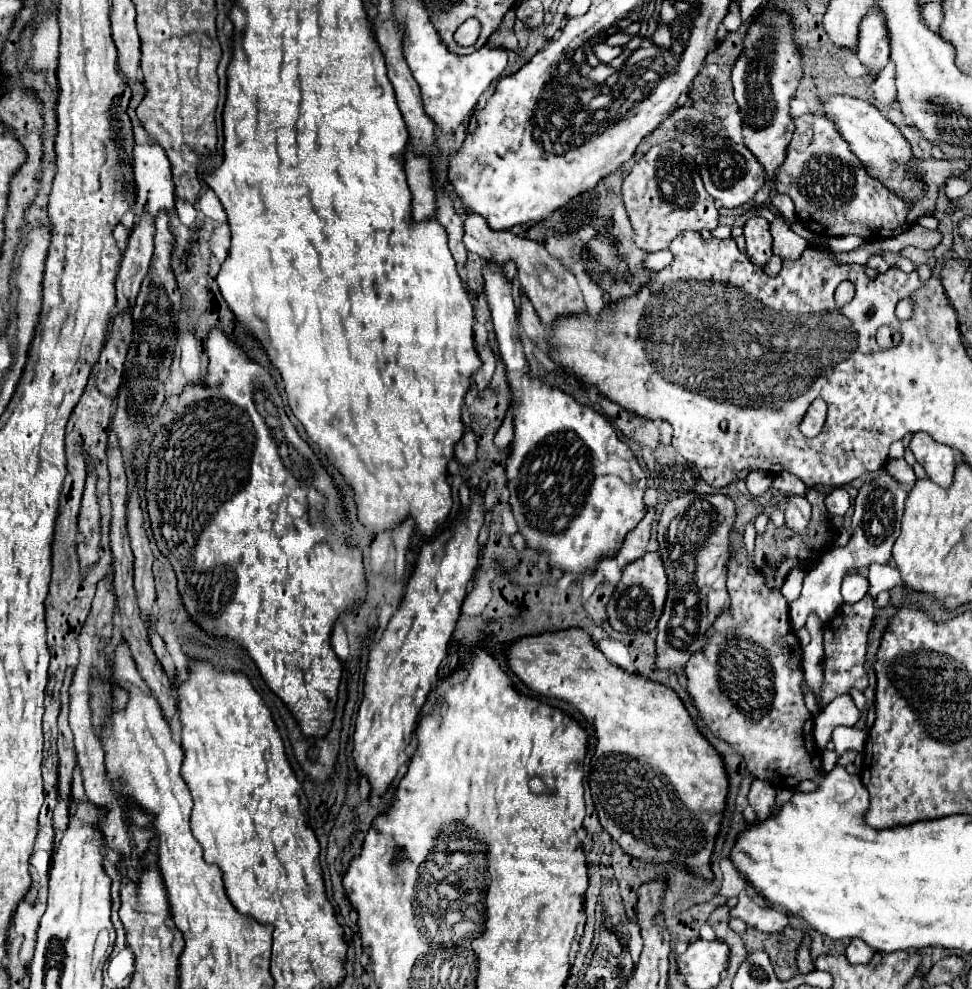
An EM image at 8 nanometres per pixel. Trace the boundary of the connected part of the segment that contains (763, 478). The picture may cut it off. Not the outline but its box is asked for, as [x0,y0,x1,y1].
[746,470,774,500]

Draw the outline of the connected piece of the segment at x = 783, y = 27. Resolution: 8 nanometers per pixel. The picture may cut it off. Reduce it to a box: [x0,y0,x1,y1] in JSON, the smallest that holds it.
[732,4,804,206]

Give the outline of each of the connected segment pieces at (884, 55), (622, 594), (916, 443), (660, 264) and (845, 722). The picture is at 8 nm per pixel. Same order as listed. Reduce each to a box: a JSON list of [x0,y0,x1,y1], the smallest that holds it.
[[858,4,890,76],[608,552,668,632],[908,432,956,486],[644,250,674,272],[814,694,860,750]]

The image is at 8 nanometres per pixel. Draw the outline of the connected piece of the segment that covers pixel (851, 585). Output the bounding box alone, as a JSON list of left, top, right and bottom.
[842,574,868,604]

